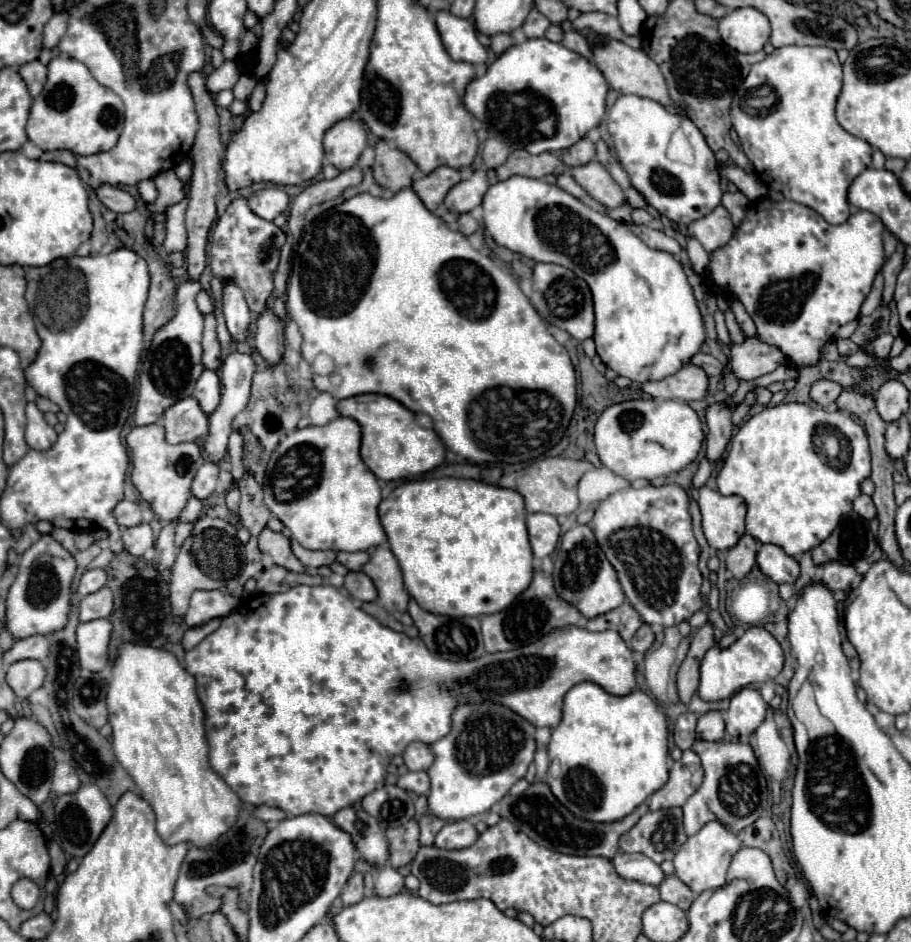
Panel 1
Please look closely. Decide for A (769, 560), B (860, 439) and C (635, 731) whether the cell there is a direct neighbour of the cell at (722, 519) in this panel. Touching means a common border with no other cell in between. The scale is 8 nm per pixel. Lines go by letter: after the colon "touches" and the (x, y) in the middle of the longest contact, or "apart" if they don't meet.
A: apart
B: touches (743, 500)
C: apart

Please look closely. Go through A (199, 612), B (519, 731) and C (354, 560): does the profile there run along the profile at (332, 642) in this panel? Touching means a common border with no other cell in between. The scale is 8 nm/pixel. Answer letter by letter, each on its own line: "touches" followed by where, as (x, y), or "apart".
A: touches (233, 611)
B: touches (482, 703)
C: apart

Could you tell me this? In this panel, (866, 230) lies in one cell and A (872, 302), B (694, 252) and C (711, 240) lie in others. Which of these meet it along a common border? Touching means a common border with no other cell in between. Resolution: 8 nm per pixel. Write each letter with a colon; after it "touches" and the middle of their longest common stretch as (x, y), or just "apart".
A: touches (869, 293)
B: touches (708, 265)
C: touches (726, 244)

